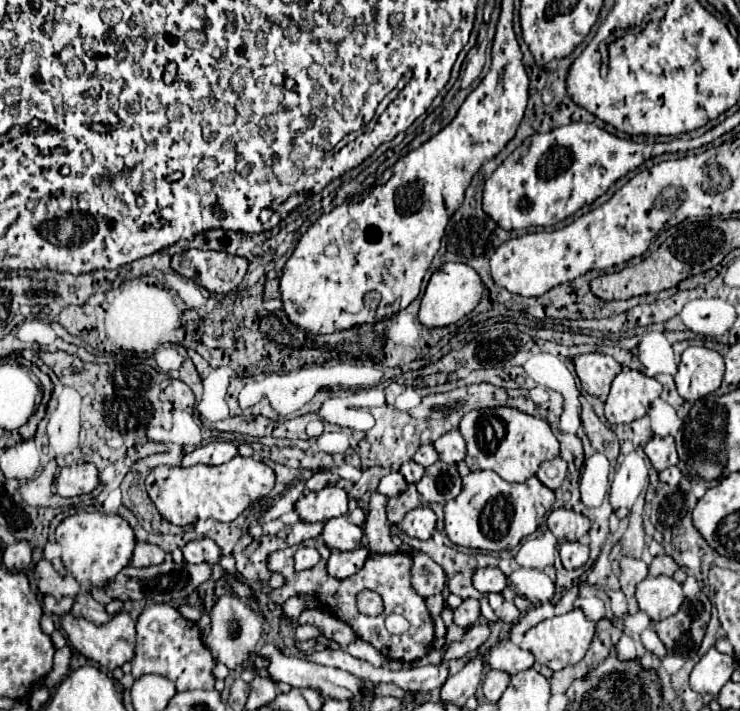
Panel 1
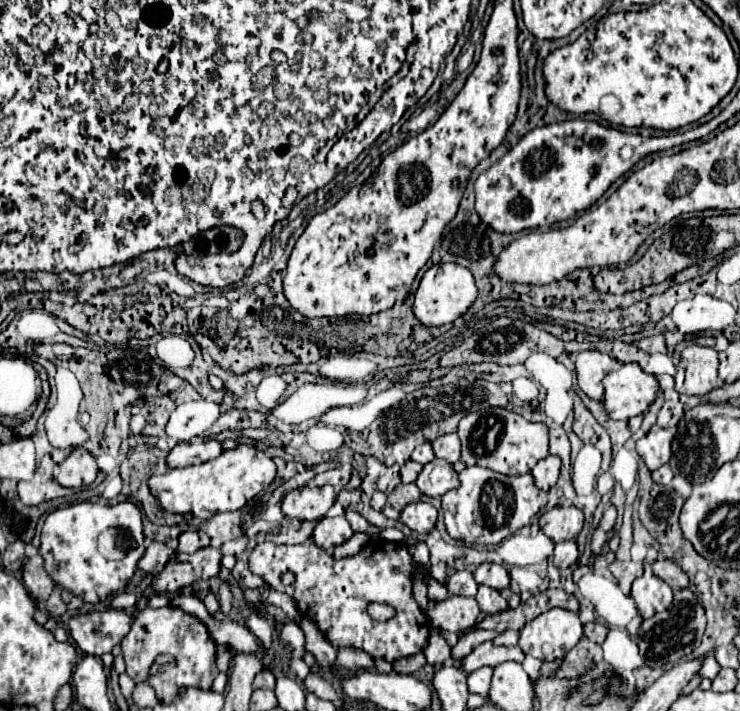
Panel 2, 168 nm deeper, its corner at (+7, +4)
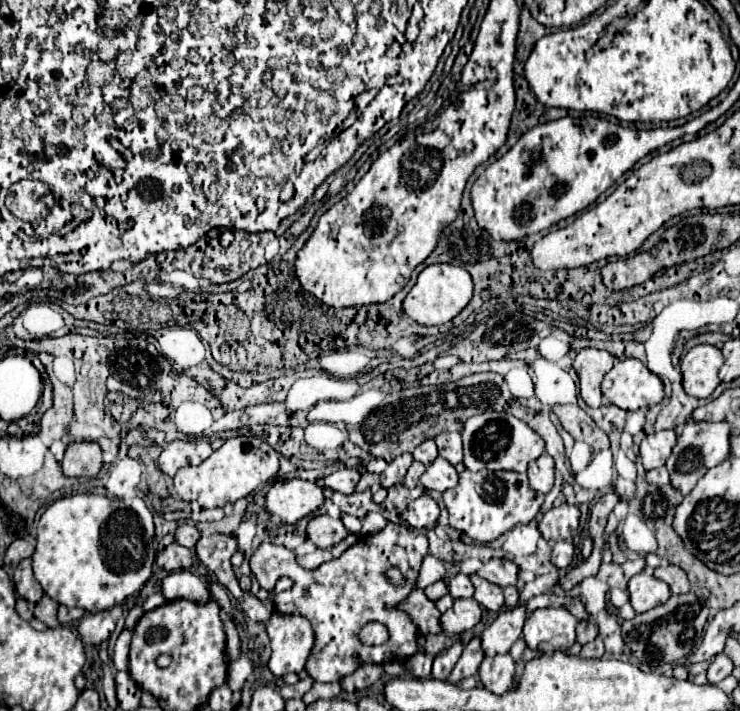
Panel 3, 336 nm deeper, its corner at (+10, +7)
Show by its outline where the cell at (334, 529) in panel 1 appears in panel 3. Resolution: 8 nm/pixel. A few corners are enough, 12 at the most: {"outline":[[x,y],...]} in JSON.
{"outline":[[312,517],[308,539],[320,549],[332,549],[346,539],[340,519]]}

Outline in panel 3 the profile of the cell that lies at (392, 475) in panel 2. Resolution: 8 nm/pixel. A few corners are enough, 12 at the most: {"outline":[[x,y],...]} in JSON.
{"outline":[[410,453],[390,461],[380,475],[380,485],[388,489],[402,483],[412,463]]}

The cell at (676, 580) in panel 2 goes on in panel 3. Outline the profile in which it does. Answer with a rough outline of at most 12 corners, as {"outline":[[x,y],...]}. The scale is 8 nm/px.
{"outline":[[662,563],[654,577],[668,583],[672,593],[688,593],[686,573]]}

